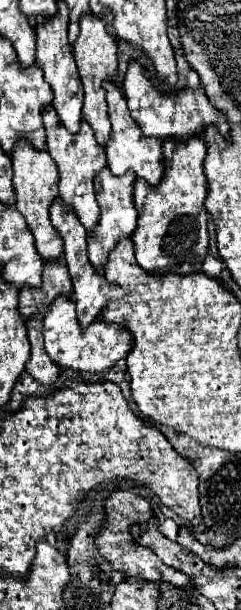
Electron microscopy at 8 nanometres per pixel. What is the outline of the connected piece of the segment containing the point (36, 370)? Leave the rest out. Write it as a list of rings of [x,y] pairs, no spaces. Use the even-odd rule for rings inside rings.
[[[30,320],[28,326],[28,340],[32,346],[30,360],[26,362],[26,374],[30,374],[36,382],[50,386],[58,378],[58,368],[54,368],[54,362],[48,358],[44,350],[44,340],[42,340],[42,320]]]

